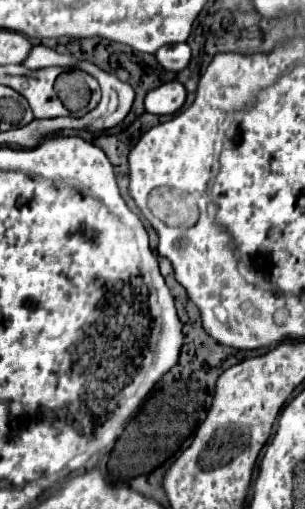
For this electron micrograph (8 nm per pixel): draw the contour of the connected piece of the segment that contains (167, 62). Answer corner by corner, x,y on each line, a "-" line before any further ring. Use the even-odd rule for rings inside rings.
179,43
179,45
165,45
163,49
159,49
155,53
157,61
161,63
163,69
167,71
183,71
191,59
191,49
187,43

